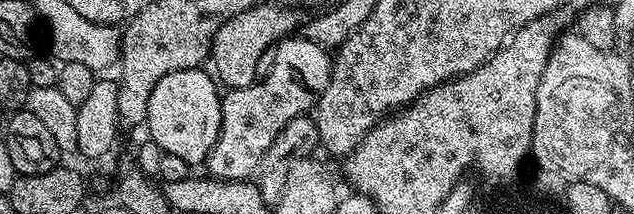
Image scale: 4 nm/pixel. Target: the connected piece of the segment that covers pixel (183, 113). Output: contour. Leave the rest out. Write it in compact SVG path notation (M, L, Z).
M204 68L175 71L171 75L163 75L151 91L149 119L147 122L148 136L164 153L179 155L191 167L204 162L210 151L215 147L217 136L221 130L221 98L217 93L219 85Z

